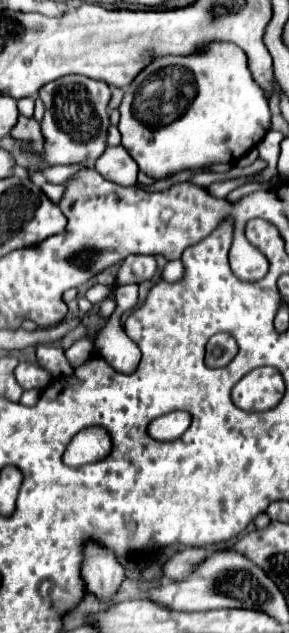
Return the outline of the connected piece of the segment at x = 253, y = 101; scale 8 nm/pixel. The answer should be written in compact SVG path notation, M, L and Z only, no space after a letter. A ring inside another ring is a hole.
M212 42L202 52L188 56L158 56L154 58L126 88L120 104L122 146L136 160L138 168L154 178L188 168L202 168L214 162L234 164L246 152L256 148L272 130L270 108L264 90L248 72L244 52L230 42Z

